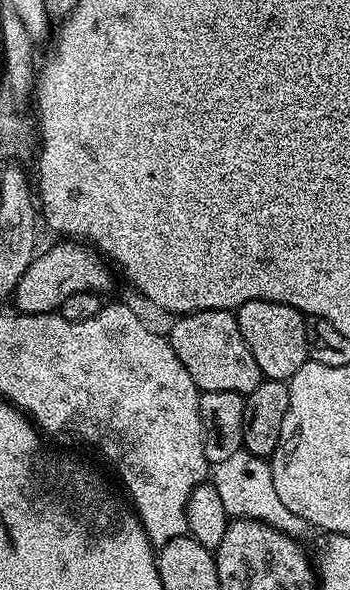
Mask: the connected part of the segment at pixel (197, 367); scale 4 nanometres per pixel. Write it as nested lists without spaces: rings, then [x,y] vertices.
[[[198,310],[176,317],[171,324],[169,341],[173,352],[177,352],[177,360],[185,364],[185,372],[193,376],[200,391],[237,392],[246,396],[264,380],[232,311]]]

